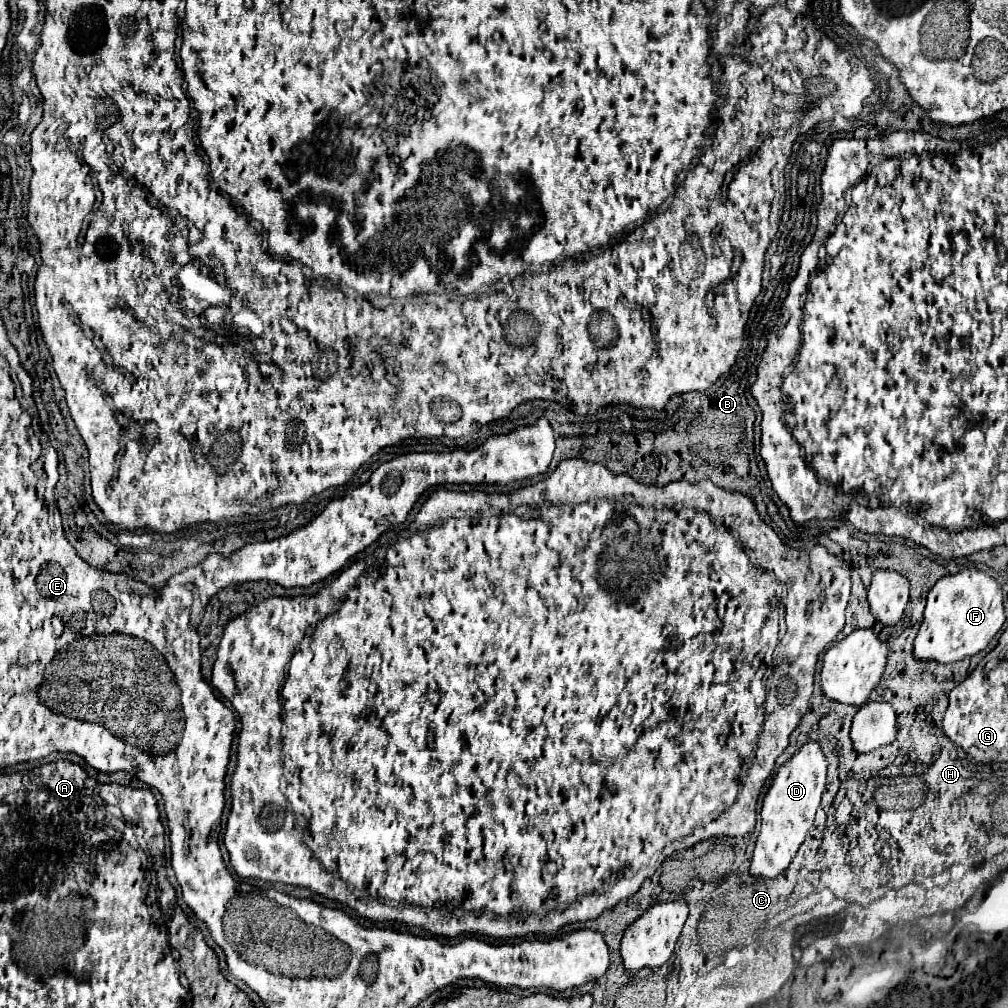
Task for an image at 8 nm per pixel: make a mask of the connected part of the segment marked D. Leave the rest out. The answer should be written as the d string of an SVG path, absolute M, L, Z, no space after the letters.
M818 742L804 744L798 754L782 768L778 768L772 788L762 802L762 828L750 860L750 874L760 878L778 878L788 870L792 858L802 846L808 830L812 828L816 808L820 806L822 792L826 790L826 760Z

